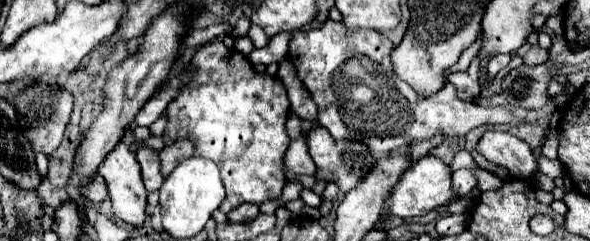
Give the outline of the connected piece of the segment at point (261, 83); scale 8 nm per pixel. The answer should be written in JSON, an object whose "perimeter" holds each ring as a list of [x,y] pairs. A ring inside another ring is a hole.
{"perimeter":[[[222,41],[202,45],[192,57],[190,77],[180,87],[176,99],[168,105],[168,125],[164,143],[180,139],[194,143],[194,153],[212,159],[220,167],[226,199],[220,205],[222,213],[236,209],[242,203],[264,203],[274,189],[274,199],[284,189],[282,157],[290,145],[286,135],[286,117],[290,101],[286,87],[278,77],[254,71],[246,55],[236,49],[226,49]]]}

